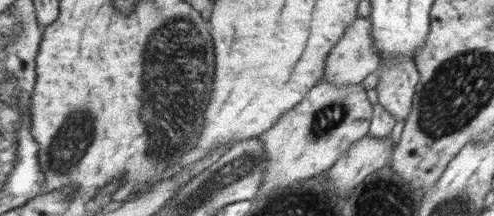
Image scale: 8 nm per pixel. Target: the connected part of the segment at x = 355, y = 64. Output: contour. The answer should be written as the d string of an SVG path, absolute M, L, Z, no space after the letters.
M355 17L343 32L343 37L338 40L338 43L327 55L321 79L335 85L353 85L362 82L370 72L378 70L379 54L372 46L371 35L372 24L370 18Z

